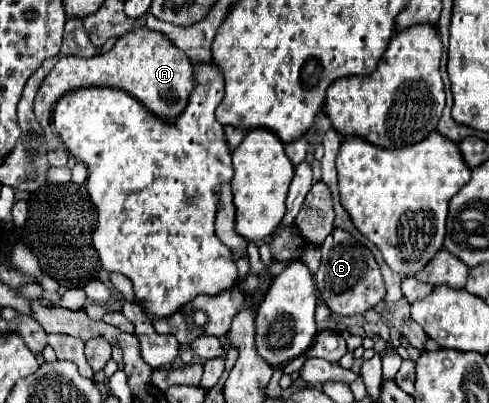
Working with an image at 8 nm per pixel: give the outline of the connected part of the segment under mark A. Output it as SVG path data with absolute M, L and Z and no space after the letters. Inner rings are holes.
M135 27L123 37L117 39L111 51L99 53L91 59L81 57L61 57L61 61L53 67L53 71L45 77L37 97L35 97L35 115L39 125L45 131L45 139L49 145L49 163L55 167L65 167L69 161L69 151L61 143L59 135L51 129L51 113L55 109L55 103L67 95L73 89L81 87L121 87L129 95L133 95L137 101L141 101L155 117L173 121L179 117L179 113L187 107L191 89L195 89L195 73L189 57L171 45L163 35L147 29L147 27Z

